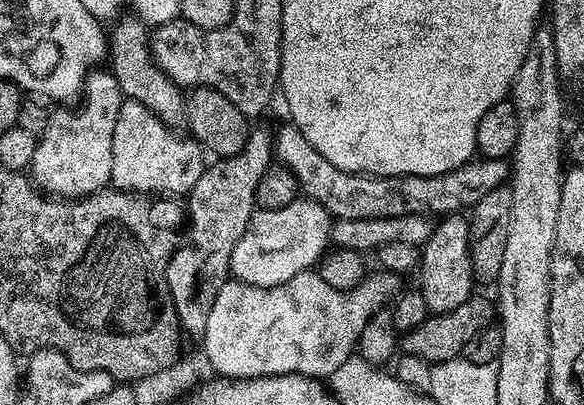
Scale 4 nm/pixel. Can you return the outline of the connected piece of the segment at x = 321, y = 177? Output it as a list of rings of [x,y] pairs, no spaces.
[[[286,122],[279,132],[273,133],[274,155],[277,163],[283,164],[298,179],[298,187],[301,195],[308,200],[316,201],[320,206],[327,209],[331,217],[343,220],[344,218],[400,218],[404,214],[462,214],[473,209],[475,204],[488,194],[488,190],[496,190],[507,183],[512,168],[505,159],[488,160],[475,158],[470,163],[460,166],[456,170],[448,170],[444,174],[435,176],[371,176],[361,172],[345,172],[340,170],[300,130],[295,128],[293,123]]]

